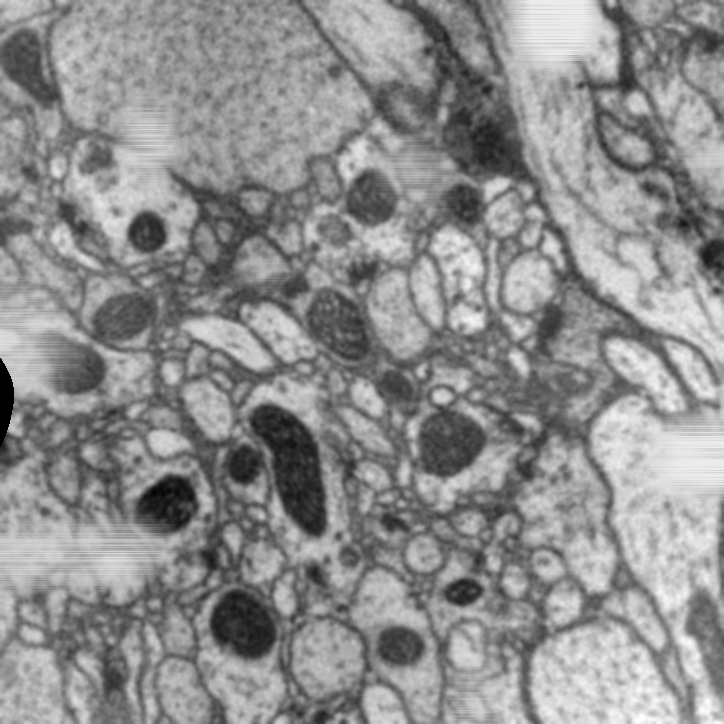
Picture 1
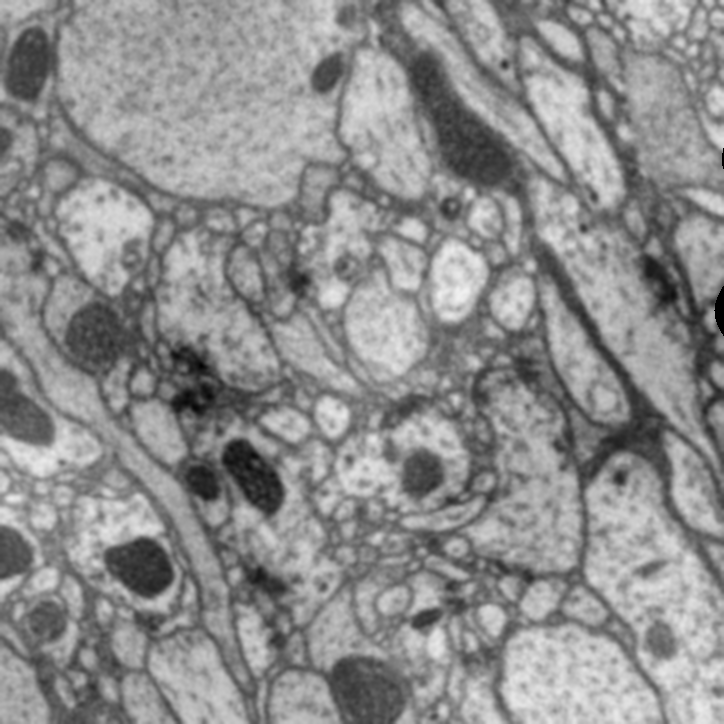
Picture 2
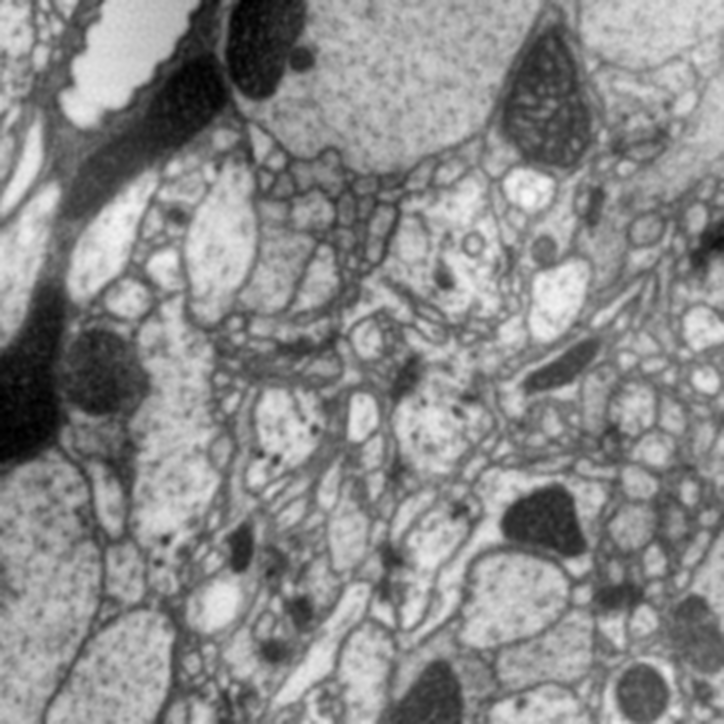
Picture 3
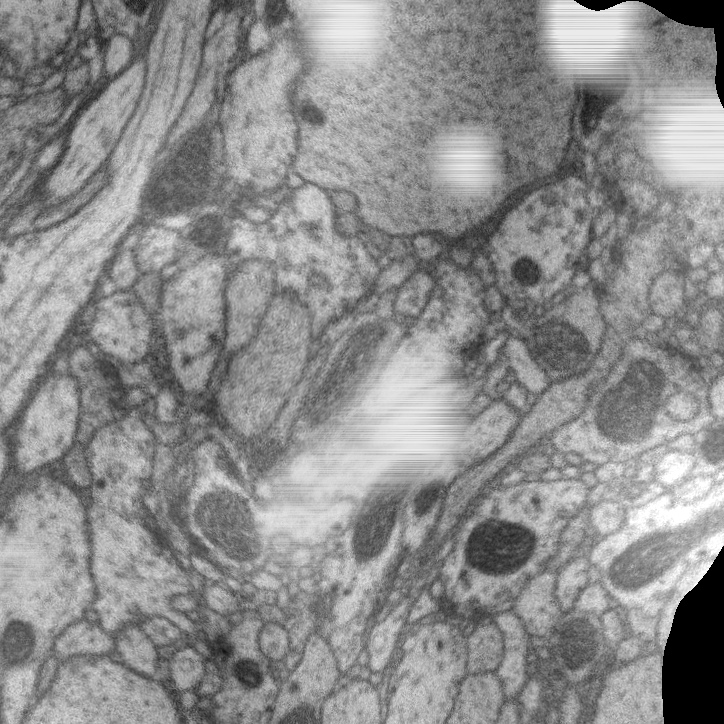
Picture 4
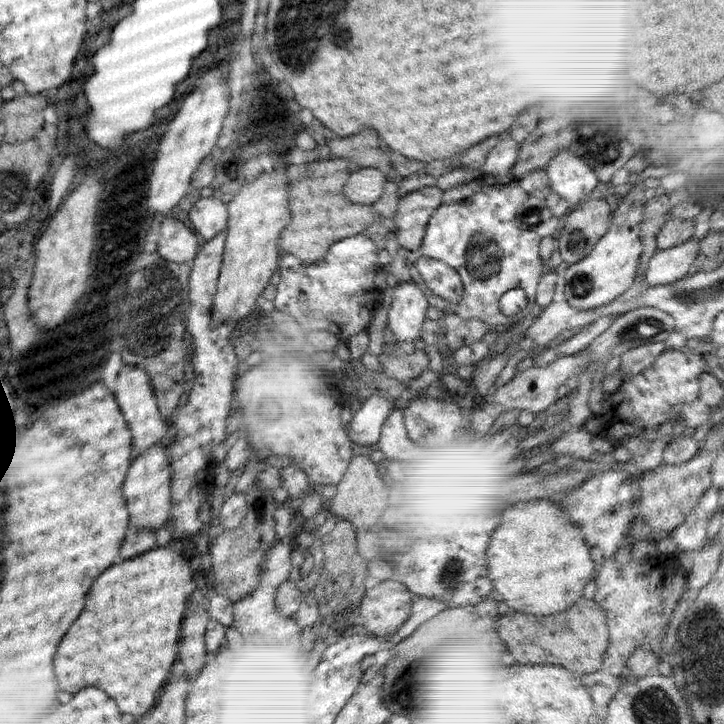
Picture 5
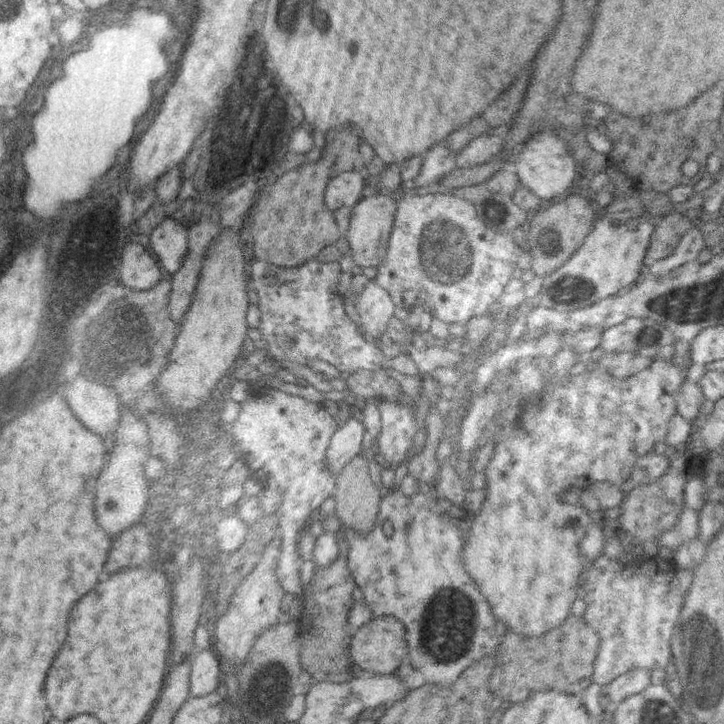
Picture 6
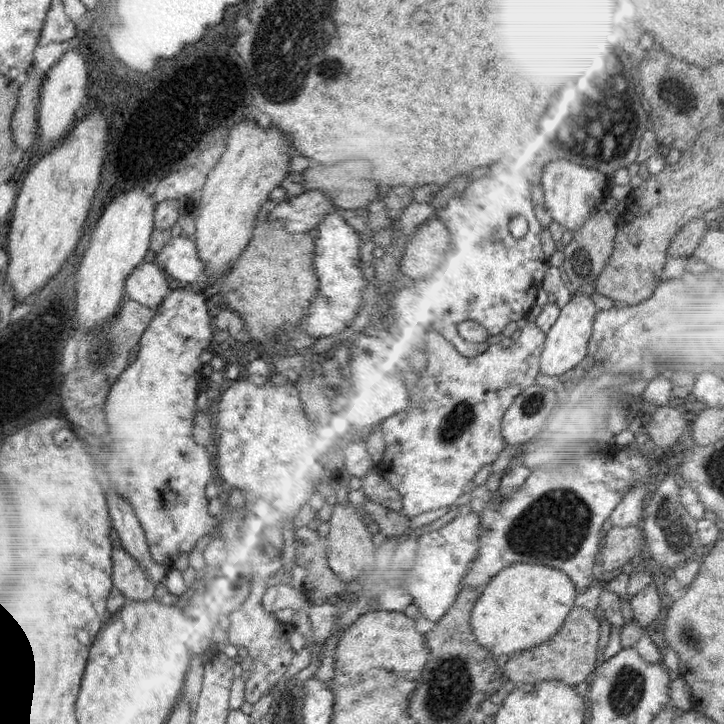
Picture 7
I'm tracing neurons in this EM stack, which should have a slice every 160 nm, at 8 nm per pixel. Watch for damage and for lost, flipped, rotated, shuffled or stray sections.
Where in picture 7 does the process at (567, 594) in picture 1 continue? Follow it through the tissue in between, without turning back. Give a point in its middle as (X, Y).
(131, 533)

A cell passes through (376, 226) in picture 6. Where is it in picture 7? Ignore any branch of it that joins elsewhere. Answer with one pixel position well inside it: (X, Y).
(428, 247)

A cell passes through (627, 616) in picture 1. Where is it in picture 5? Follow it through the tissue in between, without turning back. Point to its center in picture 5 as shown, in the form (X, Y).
(148, 486)

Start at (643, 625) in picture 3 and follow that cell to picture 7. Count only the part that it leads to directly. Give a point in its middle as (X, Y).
(647, 607)

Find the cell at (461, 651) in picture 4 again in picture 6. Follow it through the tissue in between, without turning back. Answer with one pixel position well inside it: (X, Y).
(525, 555)

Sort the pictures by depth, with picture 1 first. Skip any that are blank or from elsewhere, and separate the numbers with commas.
1, 4, 2, 7, 3, 5, 6

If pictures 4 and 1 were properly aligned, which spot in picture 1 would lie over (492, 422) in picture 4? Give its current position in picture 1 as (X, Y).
(197, 379)

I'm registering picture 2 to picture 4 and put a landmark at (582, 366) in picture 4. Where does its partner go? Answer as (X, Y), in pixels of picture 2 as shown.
(73, 367)

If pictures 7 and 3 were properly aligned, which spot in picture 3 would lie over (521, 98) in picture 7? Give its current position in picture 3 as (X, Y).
(478, 96)

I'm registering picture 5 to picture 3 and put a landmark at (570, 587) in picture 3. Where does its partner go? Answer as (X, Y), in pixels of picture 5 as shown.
(589, 582)

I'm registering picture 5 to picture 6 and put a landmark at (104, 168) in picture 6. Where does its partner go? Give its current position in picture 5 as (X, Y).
(135, 146)

